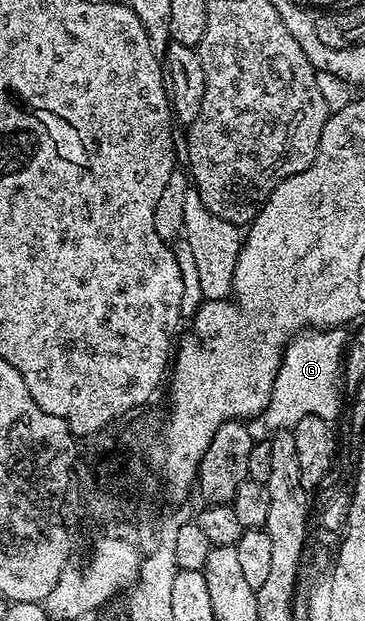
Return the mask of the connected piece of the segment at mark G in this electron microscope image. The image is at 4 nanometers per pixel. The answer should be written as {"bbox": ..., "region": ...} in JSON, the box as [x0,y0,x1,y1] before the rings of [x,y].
{"bbox":[262,328,346,431],"region":[[[309,328],[301,330],[284,347],[284,358],[274,380],[268,407],[262,415],[262,421],[269,426],[269,431],[294,428],[298,420],[306,420],[306,416],[336,420],[340,414],[342,363],[346,351],[344,333],[340,328]]]}

